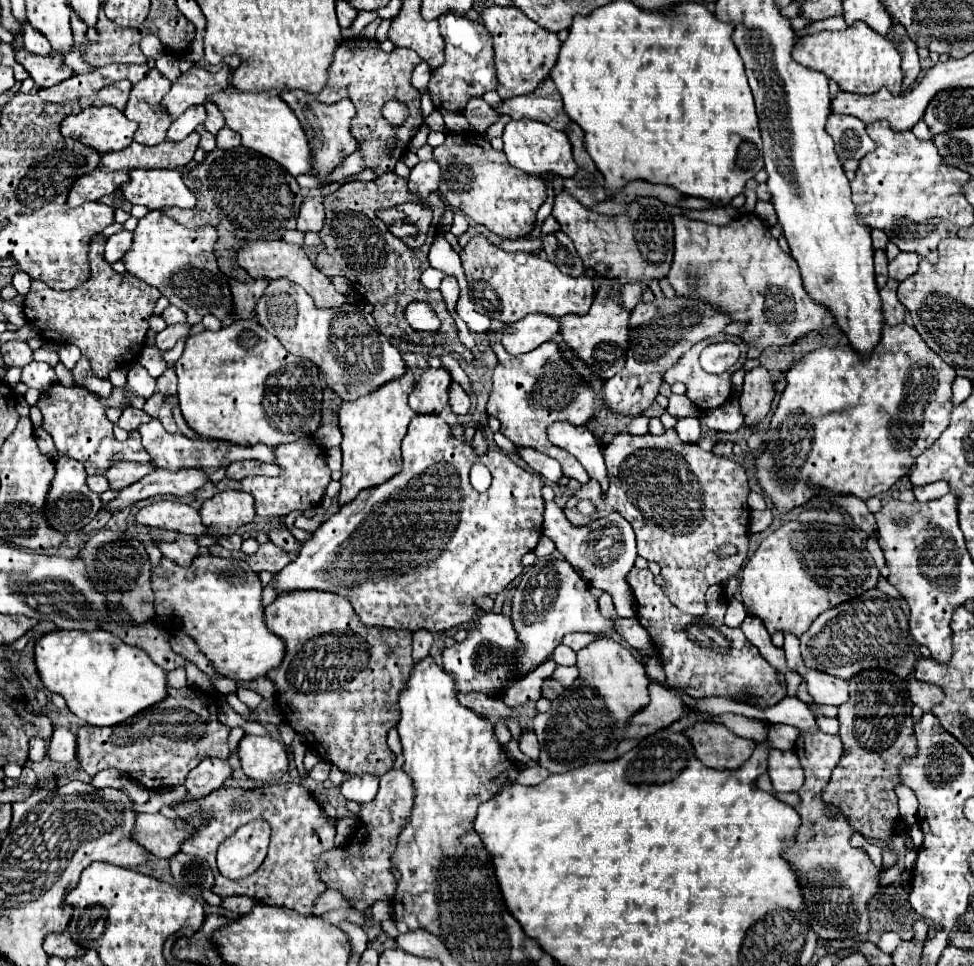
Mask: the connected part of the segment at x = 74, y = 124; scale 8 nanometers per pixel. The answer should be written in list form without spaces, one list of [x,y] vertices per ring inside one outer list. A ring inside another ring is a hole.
[[[88,107],[78,115],[66,117],[60,125],[60,133],[64,137],[78,139],[86,147],[104,155],[128,147],[136,127],[138,125],[126,119],[126,115],[116,107]]]

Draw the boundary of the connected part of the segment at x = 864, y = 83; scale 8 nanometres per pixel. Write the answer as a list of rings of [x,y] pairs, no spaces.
[[[860,23],[840,33],[820,31],[814,35],[806,35],[796,41],[792,57],[800,65],[822,71],[826,77],[834,79],[842,91],[870,95],[876,93],[880,87],[886,87],[892,95],[902,93],[902,57],[896,45],[886,37],[870,31],[870,27],[862,27]]]

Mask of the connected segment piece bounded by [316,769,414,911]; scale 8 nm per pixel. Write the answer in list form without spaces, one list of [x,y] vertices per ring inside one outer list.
[[[390,769],[380,777],[380,789],[374,801],[360,805],[360,823],[362,829],[356,831],[350,841],[352,847],[334,847],[318,857],[316,873],[318,879],[328,887],[336,889],[344,895],[344,899],[364,911],[372,907],[376,901],[392,899],[396,891],[396,879],[392,875],[392,853],[398,845],[398,835],[406,827],[406,819],[410,819],[410,811],[414,805],[414,785],[412,779],[402,769]]]

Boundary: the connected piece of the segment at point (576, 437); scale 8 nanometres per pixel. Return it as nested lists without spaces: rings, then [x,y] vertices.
[[[558,421],[548,427],[548,439],[556,447],[562,447],[568,453],[572,453],[588,471],[588,475],[592,479],[598,479],[602,489],[608,489],[606,467],[604,467],[600,445],[596,443],[594,435],[586,427],[576,427],[566,421]]]

